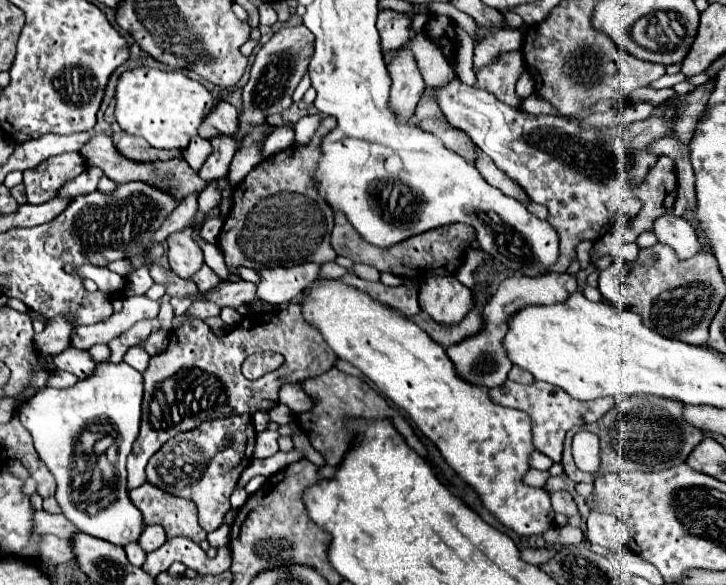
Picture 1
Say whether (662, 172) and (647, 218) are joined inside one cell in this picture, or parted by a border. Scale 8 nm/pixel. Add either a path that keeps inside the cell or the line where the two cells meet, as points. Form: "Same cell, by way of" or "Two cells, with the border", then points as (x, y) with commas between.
Same cell, by way of (653, 195)

